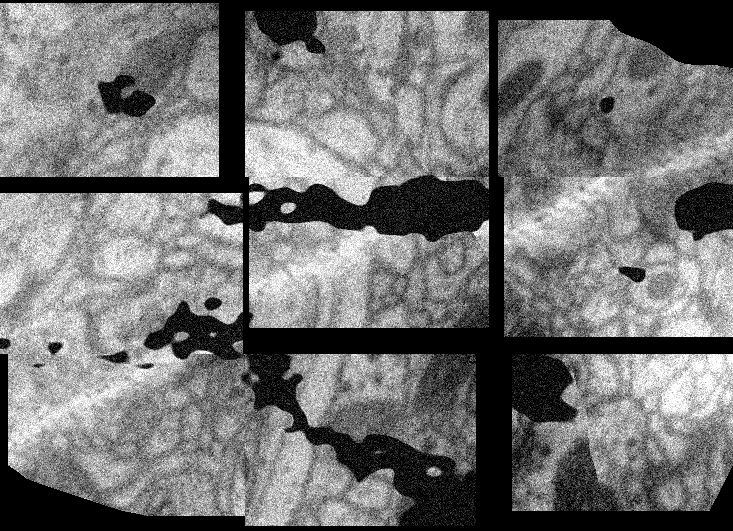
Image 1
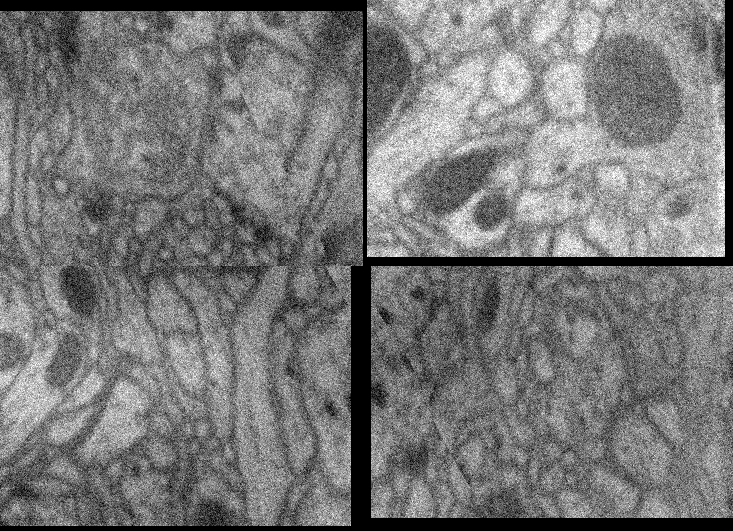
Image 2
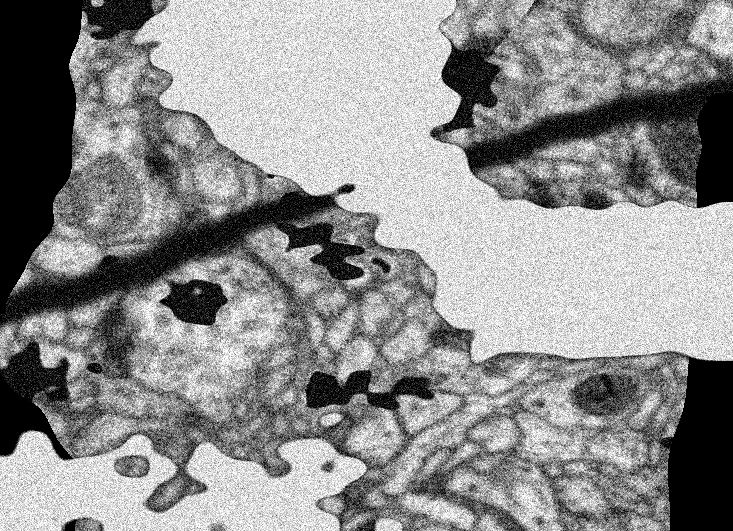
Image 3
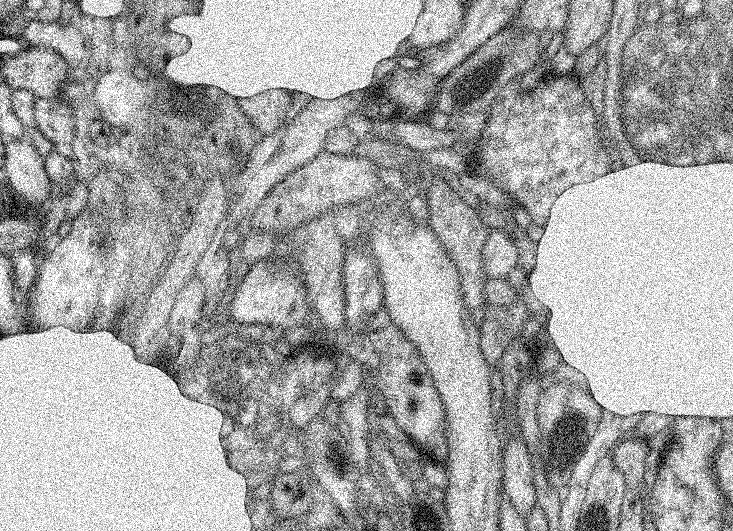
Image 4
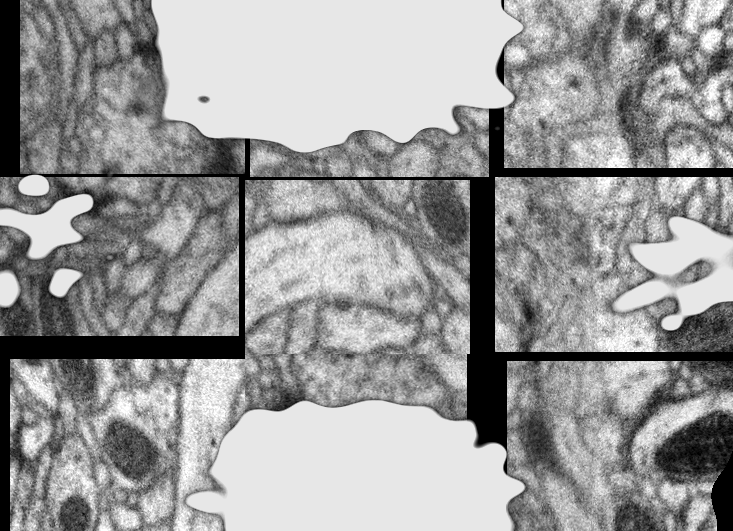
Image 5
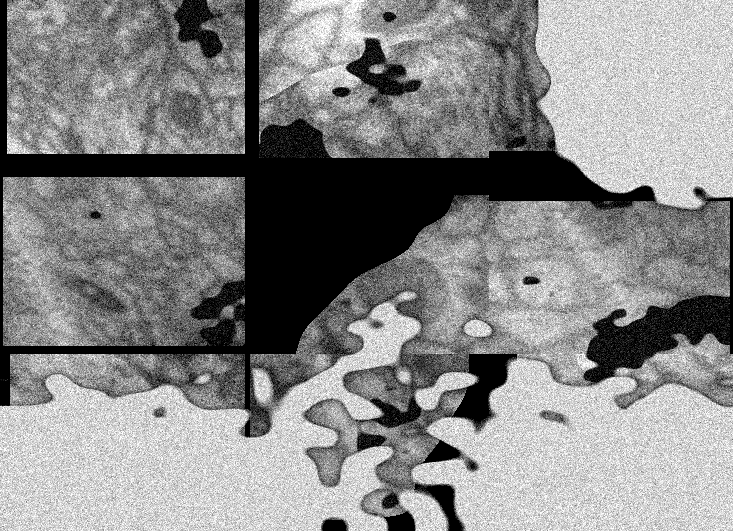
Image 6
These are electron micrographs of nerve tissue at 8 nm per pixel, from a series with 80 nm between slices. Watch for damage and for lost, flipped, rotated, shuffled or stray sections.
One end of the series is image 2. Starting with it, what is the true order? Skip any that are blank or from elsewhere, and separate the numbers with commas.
2, 3, 6, 4, 5, 1

